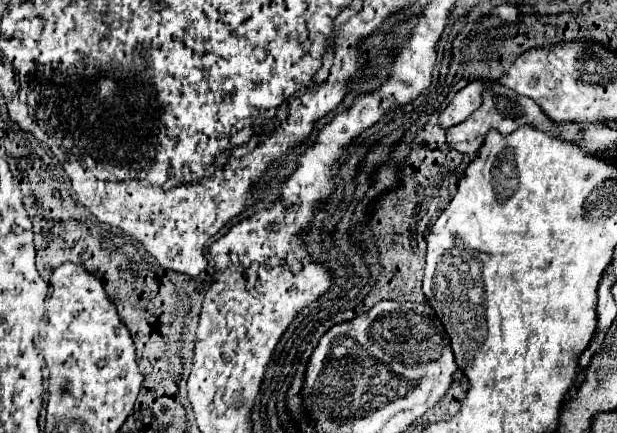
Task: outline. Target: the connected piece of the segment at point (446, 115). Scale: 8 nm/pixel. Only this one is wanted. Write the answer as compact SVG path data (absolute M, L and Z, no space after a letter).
M474 80L472 83L468 83L464 89L460 89L452 103L440 111L440 117L438 117L438 125L442 129L448 129L448 127L454 127L458 125L460 121L464 121L472 111L478 109L478 105L482 104L482 90L484 87L491 85L489 81Z

